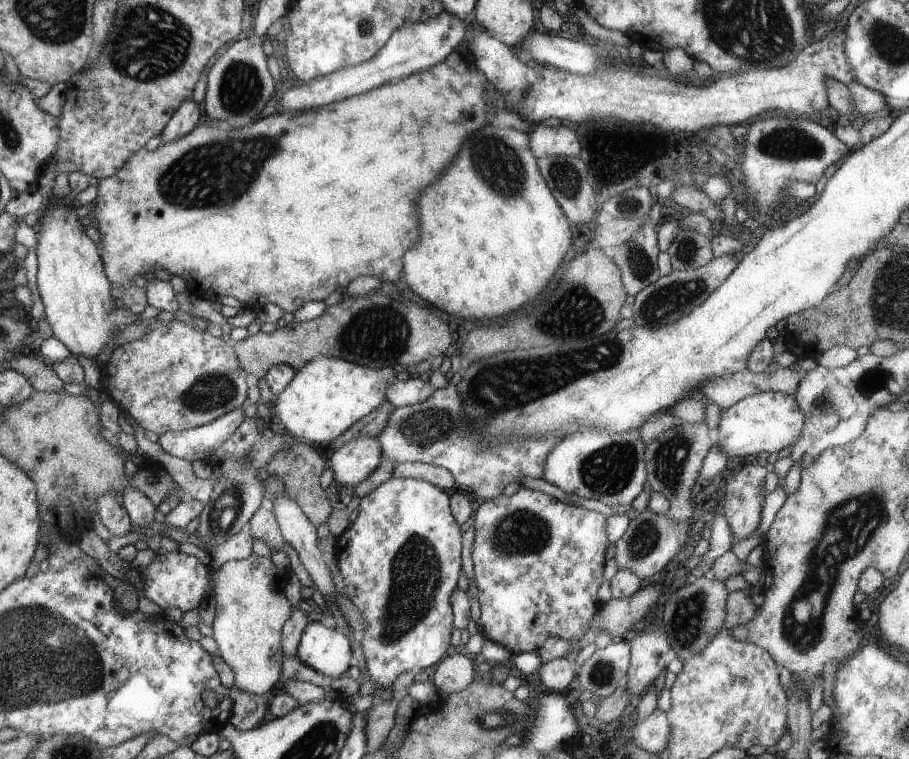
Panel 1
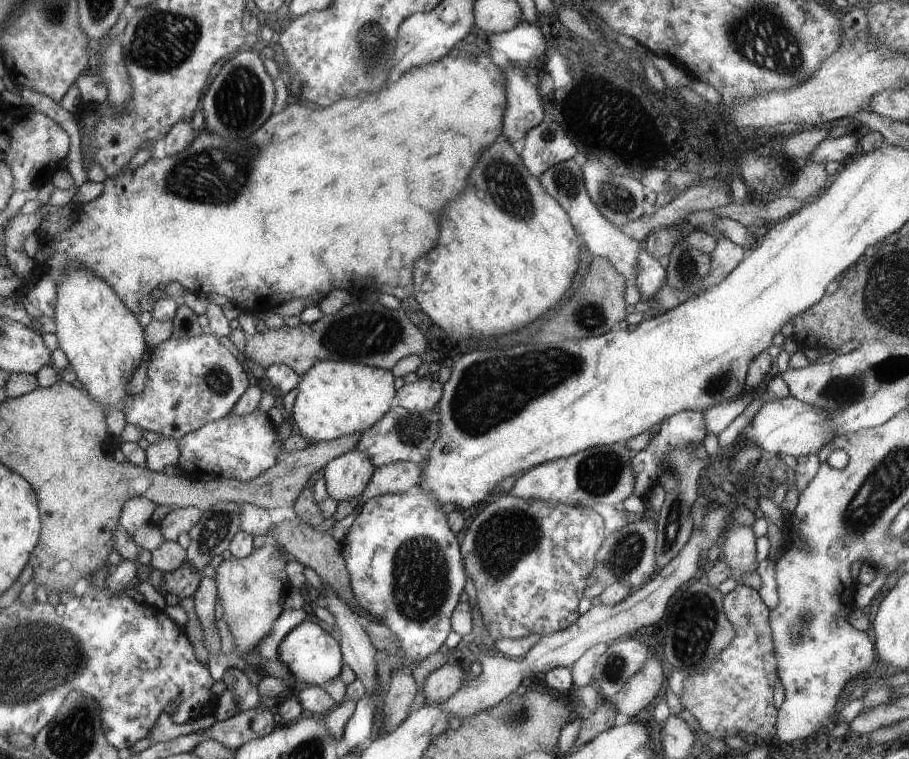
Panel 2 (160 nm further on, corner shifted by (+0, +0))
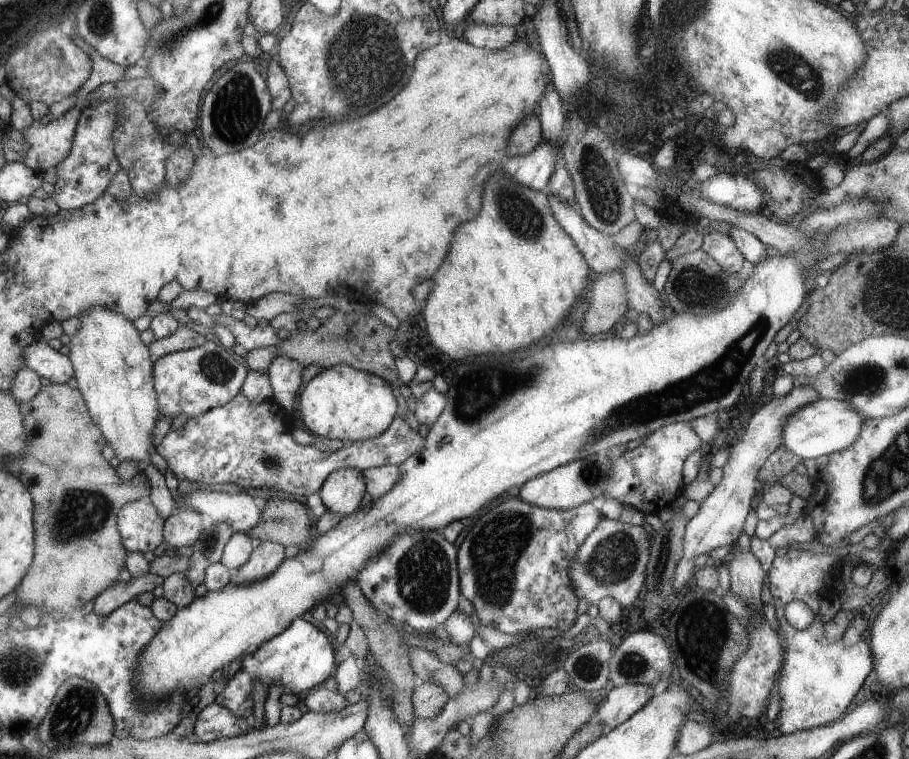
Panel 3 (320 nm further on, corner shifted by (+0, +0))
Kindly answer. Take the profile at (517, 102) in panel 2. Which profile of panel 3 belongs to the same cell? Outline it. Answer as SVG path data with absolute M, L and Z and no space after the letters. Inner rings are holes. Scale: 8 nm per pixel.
M536 115L526 117L510 136L508 157L521 157L530 154L535 147L543 142L541 120Z

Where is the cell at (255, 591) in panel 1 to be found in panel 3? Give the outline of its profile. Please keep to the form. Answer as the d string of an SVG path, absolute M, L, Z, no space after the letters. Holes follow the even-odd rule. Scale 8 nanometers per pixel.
M262 541L253 549L248 562L236 570L232 583L248 584L269 577L286 557L285 546L272 541Z

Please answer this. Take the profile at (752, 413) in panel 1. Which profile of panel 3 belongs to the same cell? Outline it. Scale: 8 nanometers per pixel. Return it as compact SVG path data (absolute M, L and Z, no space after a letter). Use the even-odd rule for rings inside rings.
M818 399L800 407L783 427L782 442L792 454L803 459L829 455L852 446L859 437L865 418L856 411L851 402L838 399Z

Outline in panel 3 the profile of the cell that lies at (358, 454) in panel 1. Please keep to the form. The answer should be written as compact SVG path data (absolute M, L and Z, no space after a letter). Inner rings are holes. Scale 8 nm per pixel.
M341 468L329 474L319 493L326 510L341 517L351 515L366 494L364 475L353 468Z

